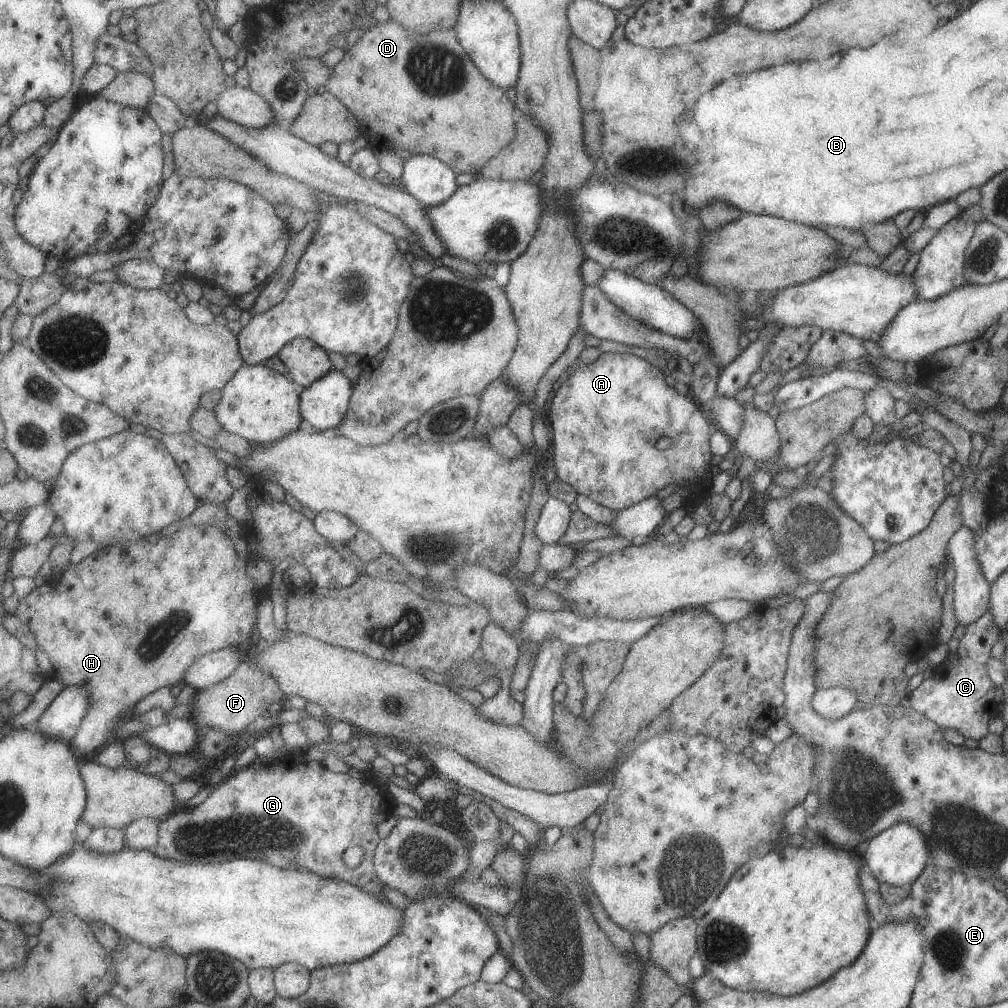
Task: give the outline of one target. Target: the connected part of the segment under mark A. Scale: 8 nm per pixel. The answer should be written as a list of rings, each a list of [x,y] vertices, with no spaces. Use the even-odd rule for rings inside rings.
[[[603,352],[600,354],[600,356],[590,364],[583,365],[582,367],[576,366],[570,371],[570,375],[567,377],[567,380],[561,385],[559,390],[556,392],[553,401],[551,403],[550,407],[550,419],[551,419],[551,425],[553,428],[553,446],[554,454],[552,456],[552,463],[553,466],[556,468],[556,473],[558,475],[558,479],[561,481],[567,482],[568,484],[571,484],[573,488],[577,490],[577,493],[579,495],[582,495],[583,497],[589,498],[591,501],[594,501],[596,504],[604,505],[606,508],[609,508],[613,512],[617,512],[622,509],[627,509],[628,507],[631,507],[632,505],[635,505],[636,503],[642,502],[644,499],[647,499],[648,497],[651,497],[652,495],[655,495],[659,490],[663,489],[669,484],[673,483],[680,483],[681,485],[689,485],[690,491],[692,492],[692,496],[684,503],[684,509],[682,511],[679,511],[677,515],[680,515],[681,512],[686,512],[686,509],[691,503],[694,503],[699,497],[702,497],[703,495],[709,494],[710,489],[710,480],[711,480],[711,474],[709,474],[710,471],[710,459],[712,457],[710,452],[710,445],[709,445],[709,436],[713,432],[712,423],[709,422],[707,419],[707,413],[700,407],[700,405],[693,399],[691,395],[682,396],[681,394],[678,394],[672,387],[667,386],[667,384],[664,383],[664,375],[657,369],[655,366],[652,366],[647,360],[643,360],[643,358],[635,357],[632,354],[615,354],[611,352]],[[661,436],[667,436],[667,439],[670,439],[672,441],[671,449],[661,448],[661,450],[657,450],[655,448],[655,442],[661,438]]]

